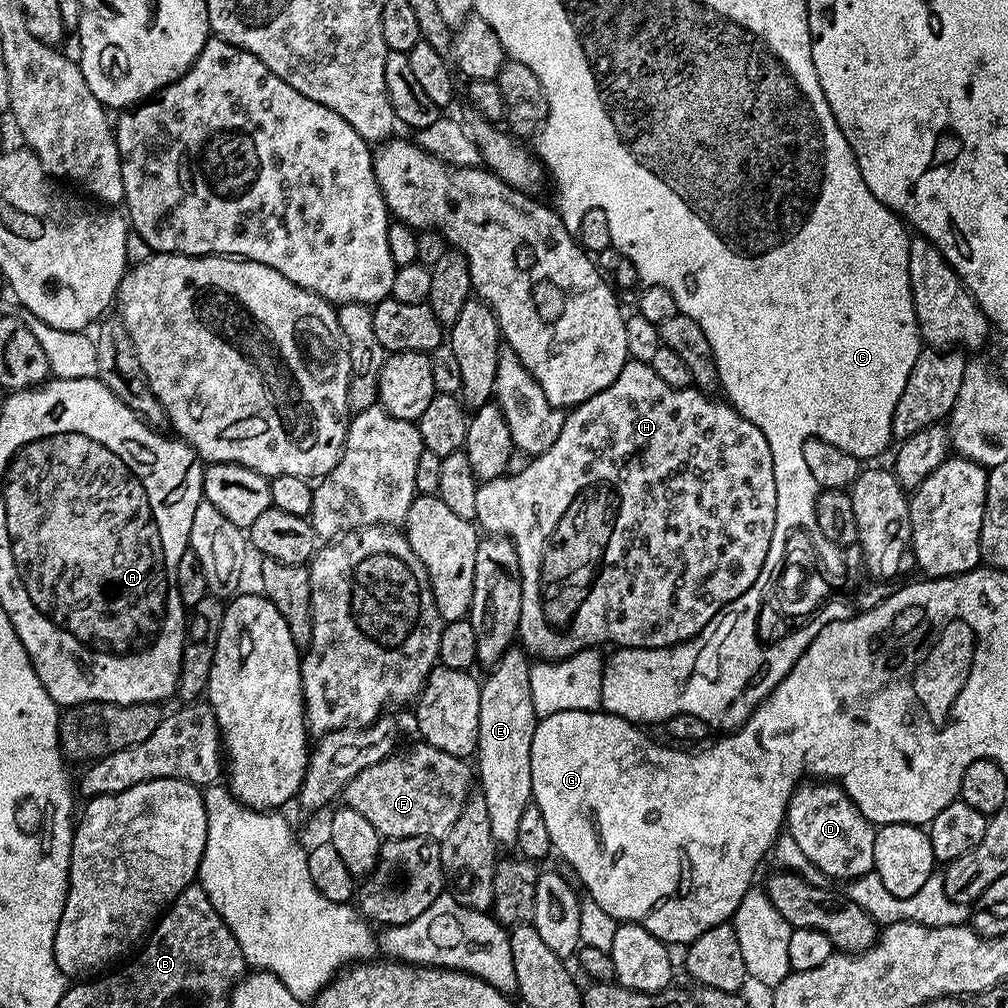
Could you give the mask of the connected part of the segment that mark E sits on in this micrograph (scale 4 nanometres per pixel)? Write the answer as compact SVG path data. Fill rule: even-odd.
M519 647L509 648L508 653L489 672L492 673L483 677L480 685L474 764L478 769L478 788L480 784L479 791L486 802L486 814L490 814L490 830L497 845L512 846L518 838L518 821L526 806L533 803L530 746L534 742L538 717L531 698L531 667Z

